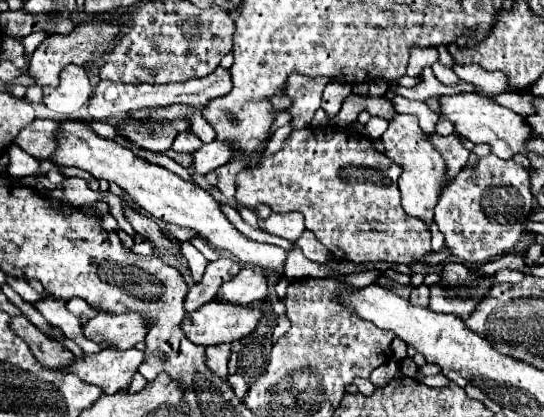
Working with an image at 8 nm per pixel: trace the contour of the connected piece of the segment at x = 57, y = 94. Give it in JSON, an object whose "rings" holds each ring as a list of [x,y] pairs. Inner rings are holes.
{"rings":[[[67,64],[61,70],[61,84],[55,90],[43,90],[43,102],[59,118],[69,118],[87,104],[93,94],[87,70],[77,64]]]}

